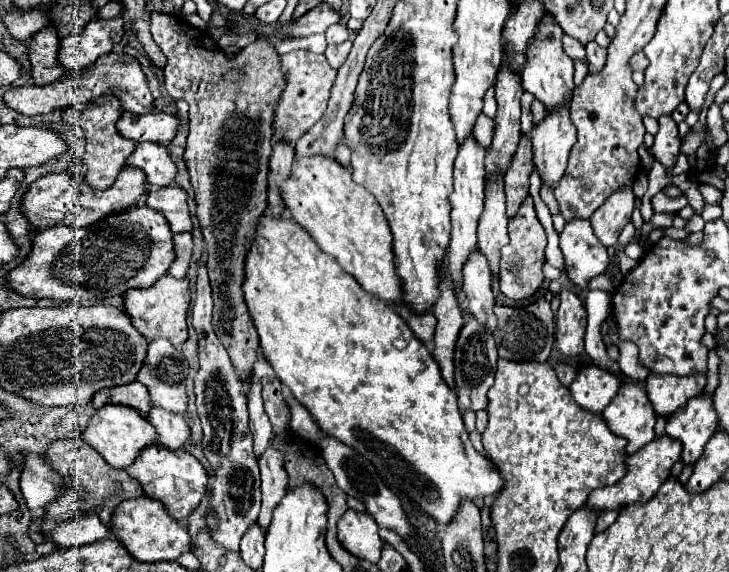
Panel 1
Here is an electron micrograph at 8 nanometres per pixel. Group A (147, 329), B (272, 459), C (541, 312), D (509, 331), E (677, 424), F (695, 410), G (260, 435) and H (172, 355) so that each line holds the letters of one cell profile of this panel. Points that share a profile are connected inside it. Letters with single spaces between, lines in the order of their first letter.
A
B
C D
E F
G
H

